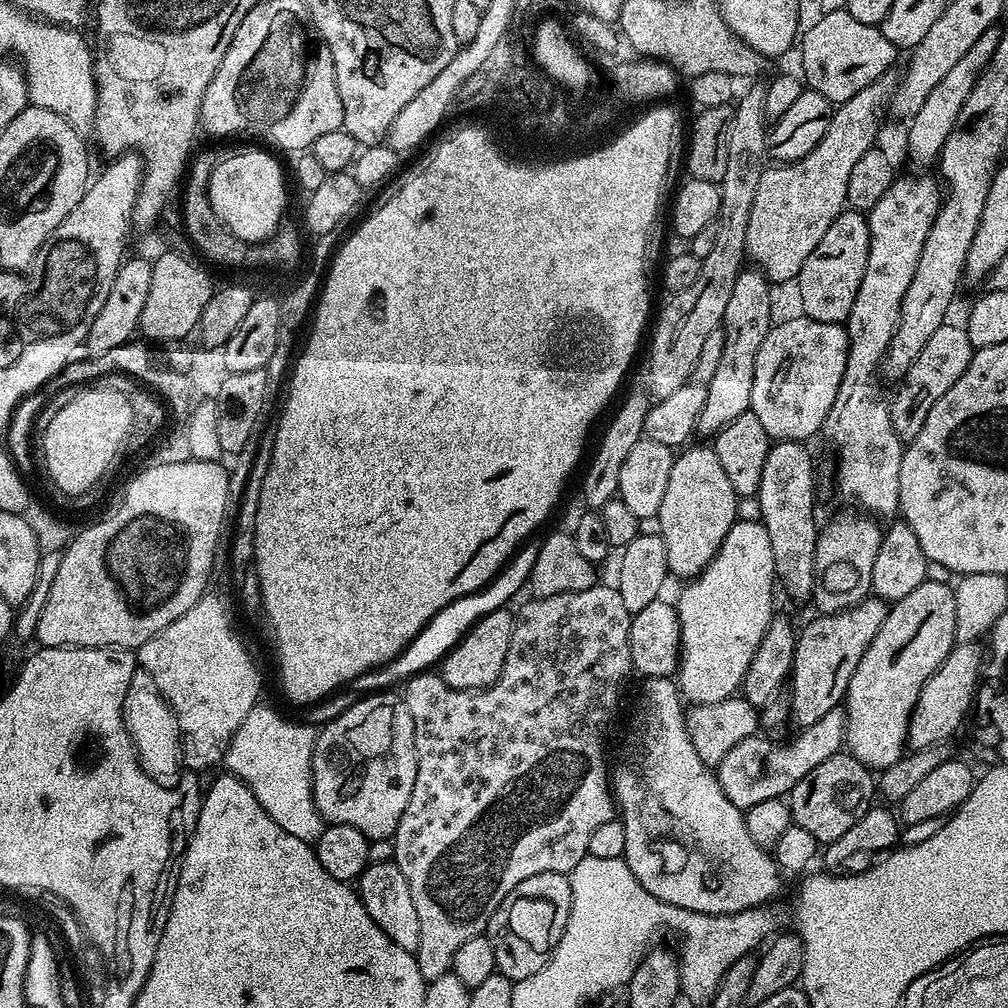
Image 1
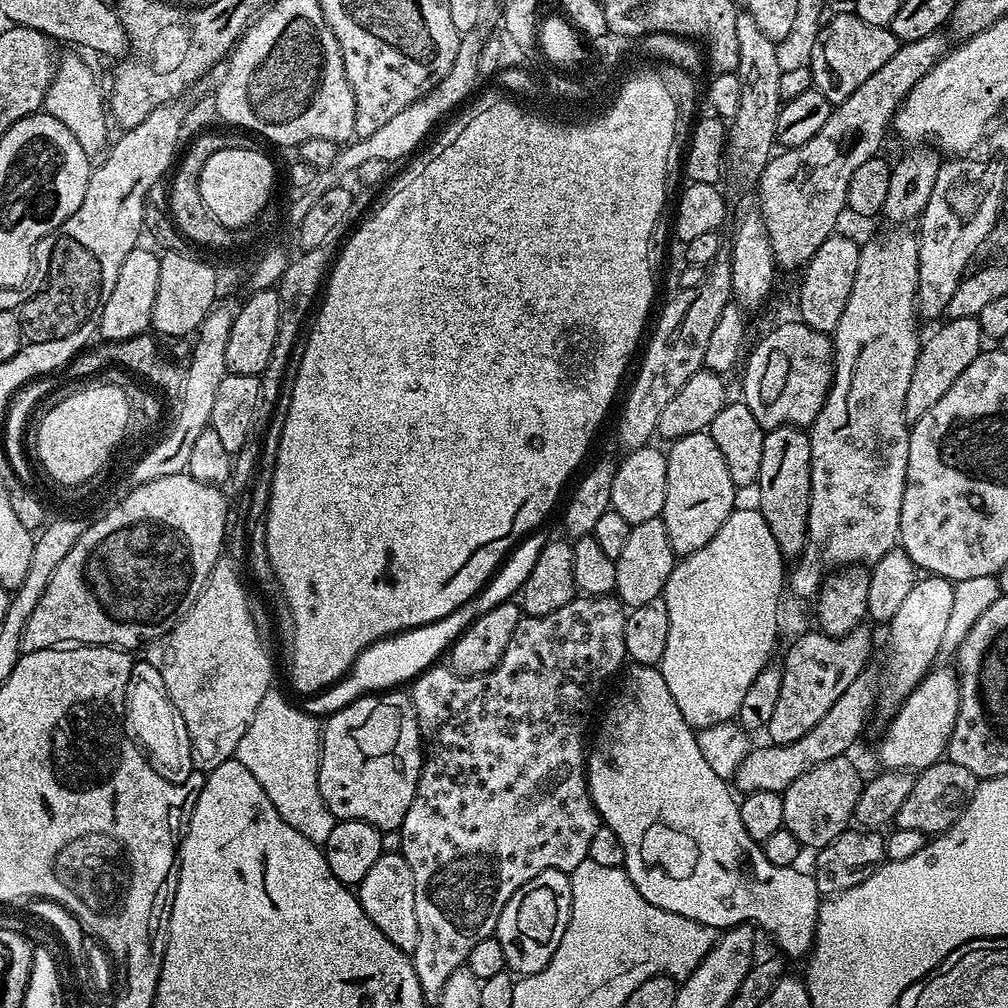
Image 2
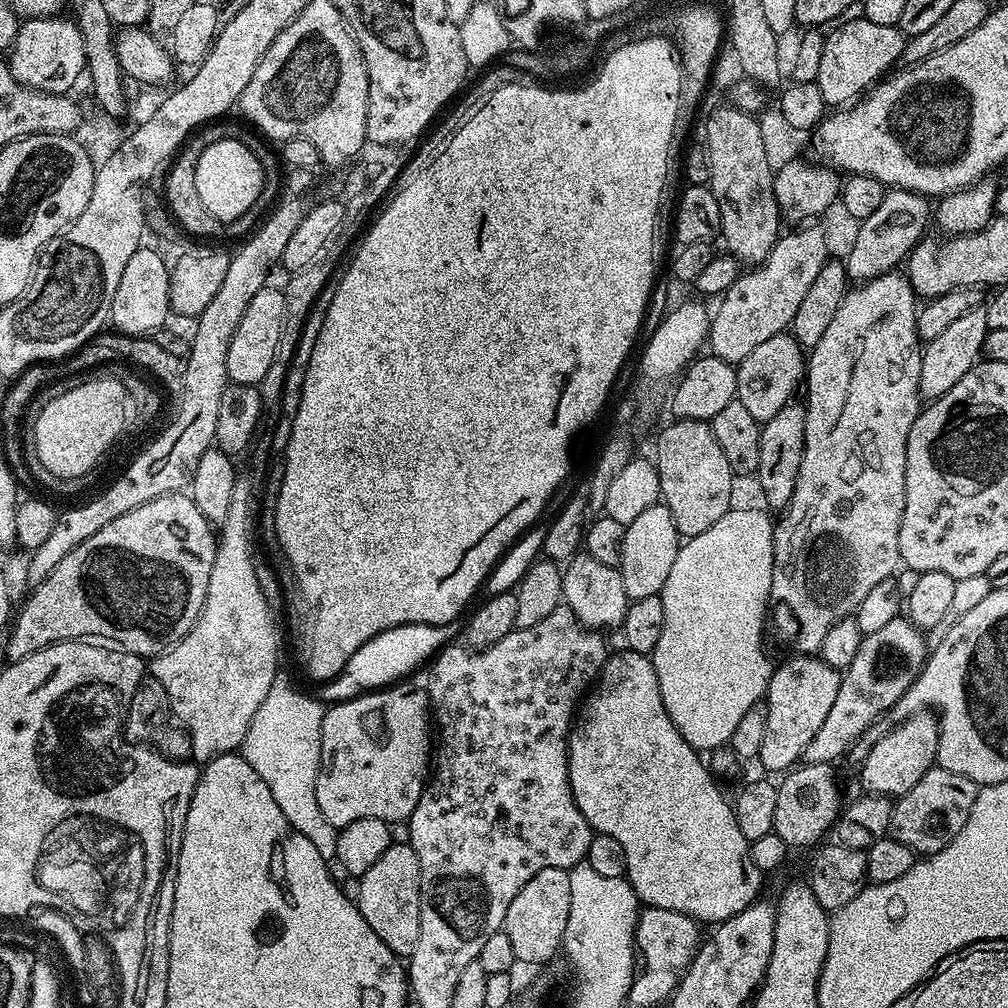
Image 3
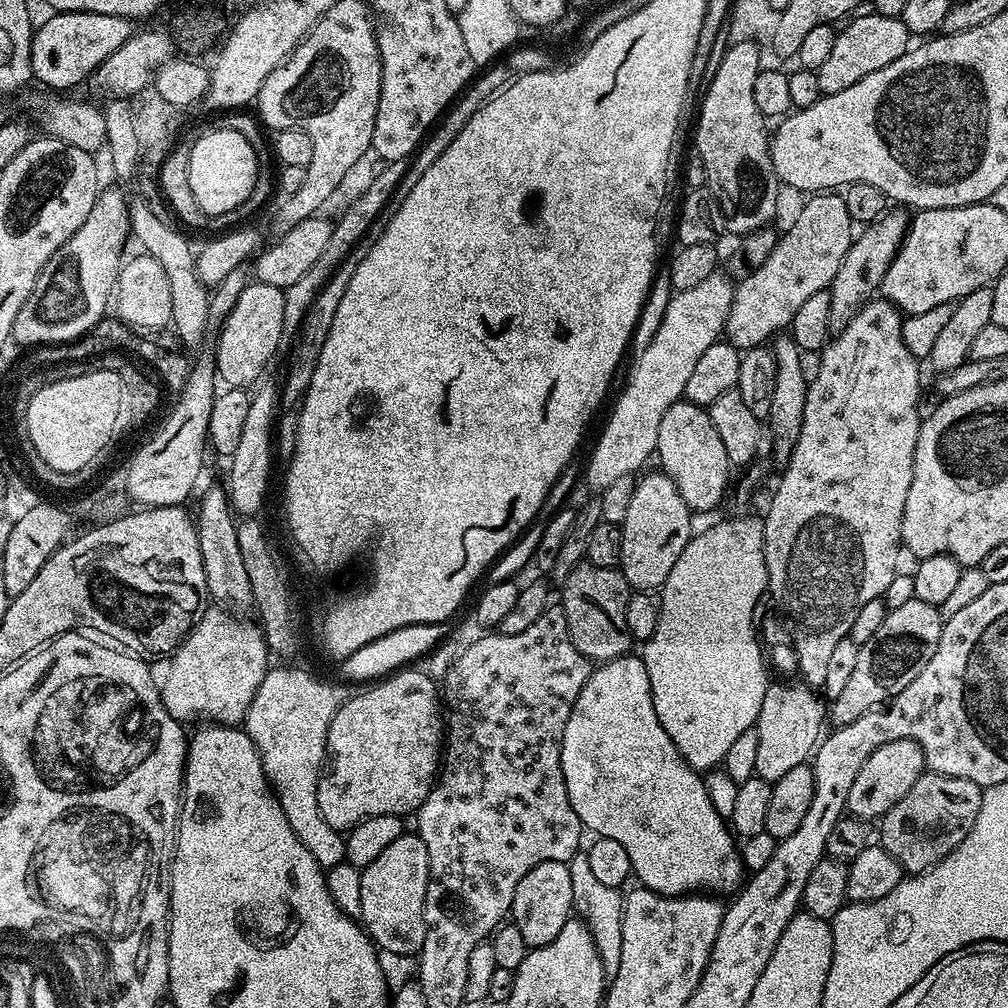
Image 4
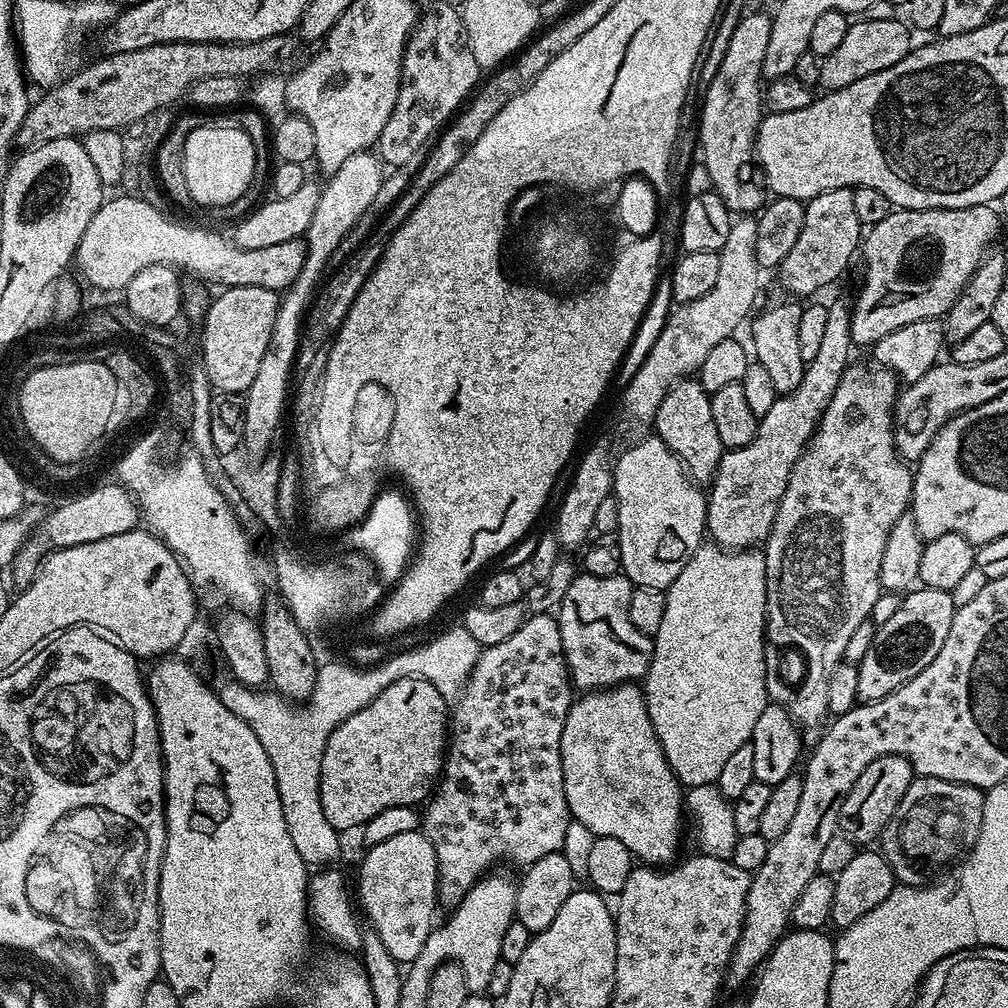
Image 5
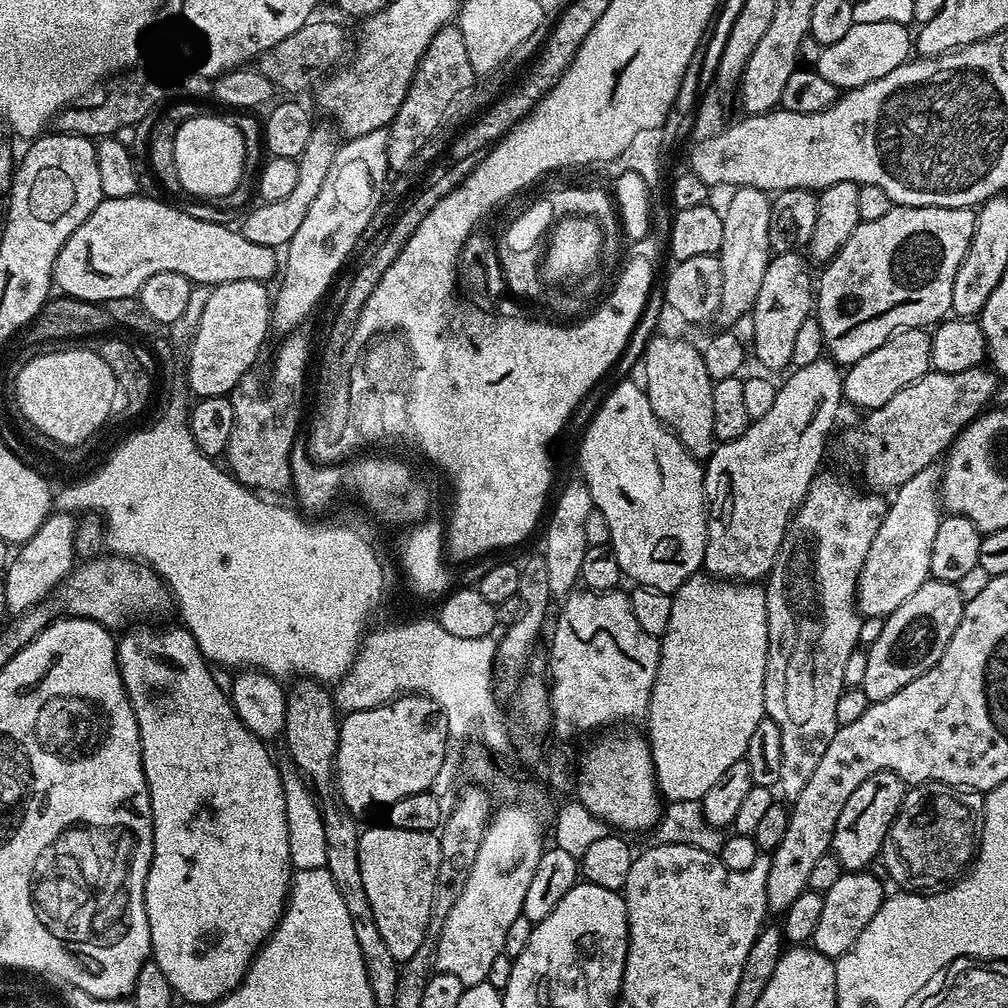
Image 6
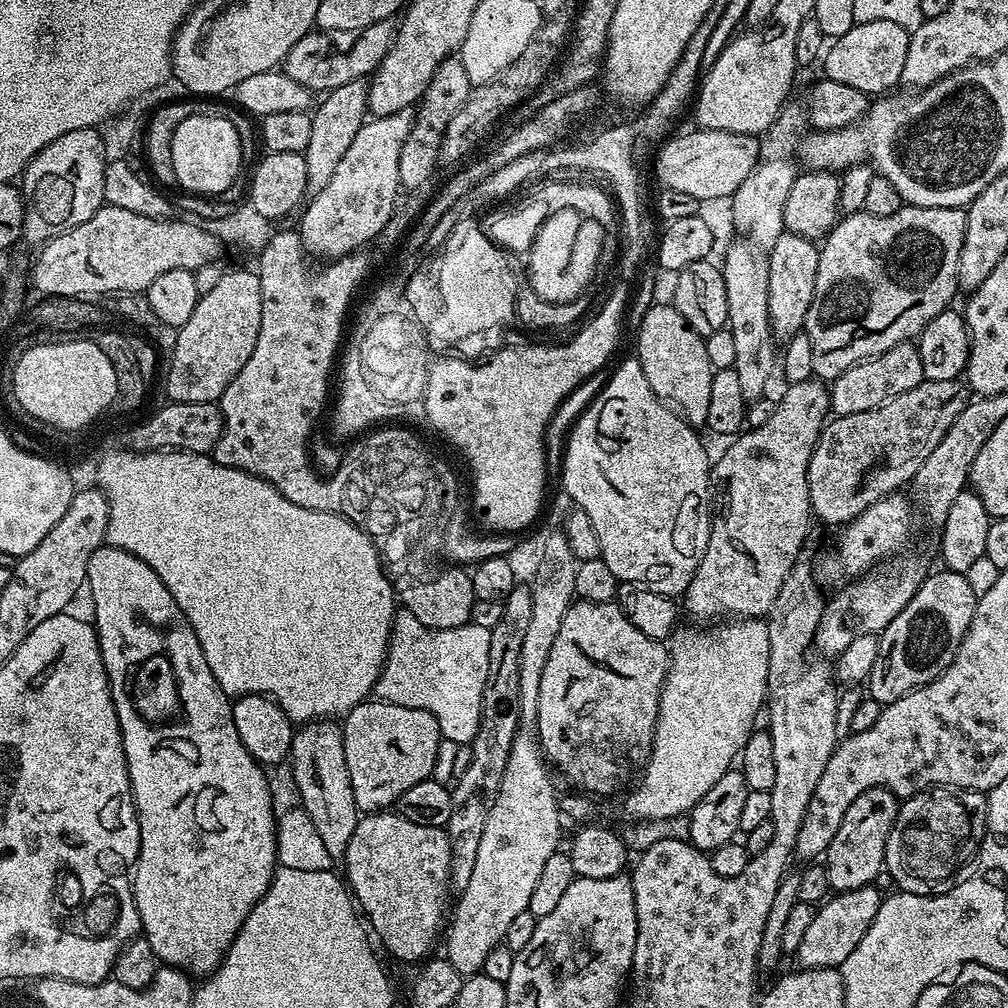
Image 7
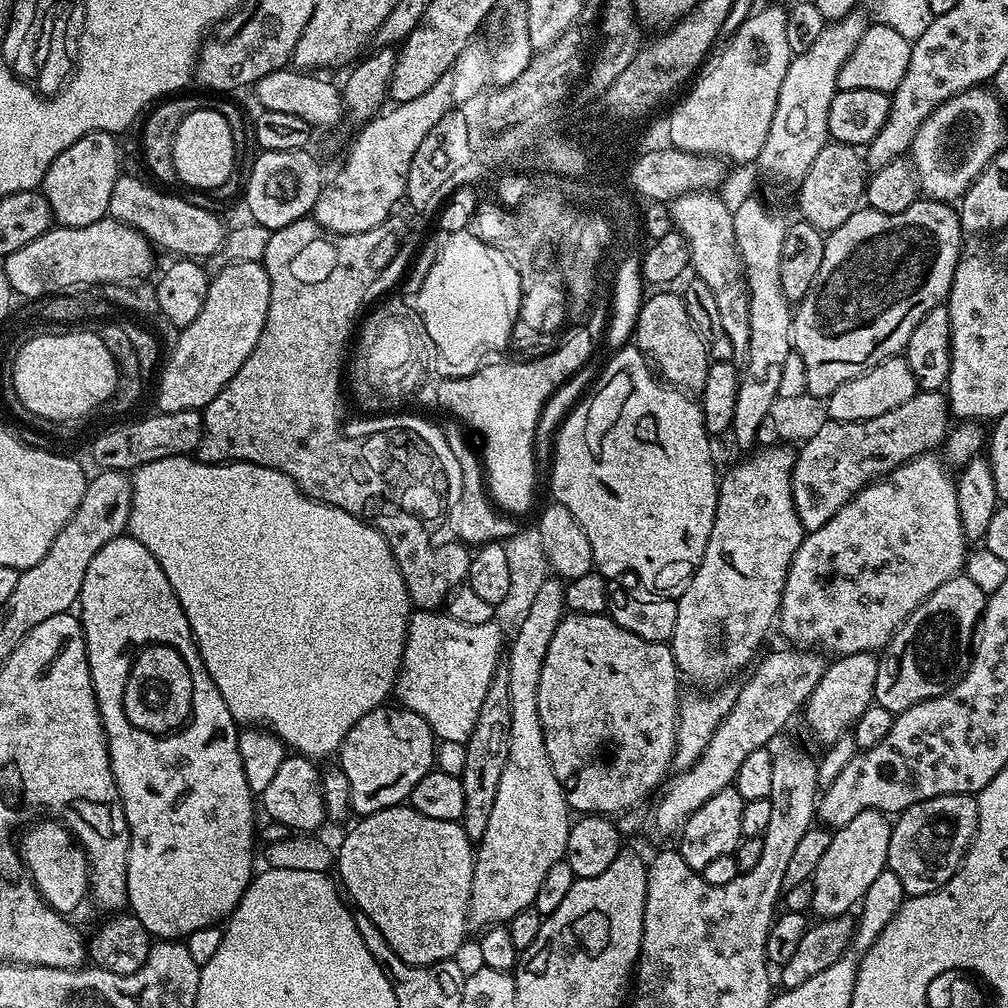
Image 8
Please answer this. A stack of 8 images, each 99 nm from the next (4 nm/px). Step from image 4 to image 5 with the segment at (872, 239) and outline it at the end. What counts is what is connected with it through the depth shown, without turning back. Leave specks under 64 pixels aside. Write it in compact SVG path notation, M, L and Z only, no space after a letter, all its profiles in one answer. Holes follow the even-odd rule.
M832 304L826 314L826 331L822 338L818 354L807 361L802 382L798 382L798 390L777 395L774 406L766 410L766 414L759 417L754 438L746 442L741 448L730 448L725 451L715 476L710 481L712 493L707 493L708 522L706 532L721 548L729 550L752 550L763 545L768 539L774 514L778 514L778 502L782 502L782 494L786 494L786 486L790 482L790 474L798 462L798 458L808 445L808 439L816 433L822 414L838 386L838 382L849 369L848 355L854 351L850 322L852 321L851 307L843 308L840 304Z

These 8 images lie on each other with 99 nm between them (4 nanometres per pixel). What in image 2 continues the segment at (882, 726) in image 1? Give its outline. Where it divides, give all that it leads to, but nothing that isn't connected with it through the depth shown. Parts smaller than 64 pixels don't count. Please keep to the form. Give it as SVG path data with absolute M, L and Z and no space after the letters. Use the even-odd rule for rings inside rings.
M925 575L917 579L914 590L906 594L898 614L887 625L888 657L884 660L884 673L880 676L880 697L876 704L885 718L895 716L905 698L924 681L924 675L937 663L936 655L946 644L946 626L950 622L950 609L954 607L953 581L941 576Z

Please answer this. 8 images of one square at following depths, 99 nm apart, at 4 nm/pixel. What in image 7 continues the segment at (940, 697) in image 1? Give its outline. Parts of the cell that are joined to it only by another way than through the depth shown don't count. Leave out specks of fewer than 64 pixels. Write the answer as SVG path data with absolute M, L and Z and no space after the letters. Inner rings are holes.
M871 788L850 802L850 810L842 817L842 826L838 826L838 834L834 834L834 842L830 842L822 860L833 893L869 887L880 872L882 876L886 838L894 826L897 811L898 797L885 788Z

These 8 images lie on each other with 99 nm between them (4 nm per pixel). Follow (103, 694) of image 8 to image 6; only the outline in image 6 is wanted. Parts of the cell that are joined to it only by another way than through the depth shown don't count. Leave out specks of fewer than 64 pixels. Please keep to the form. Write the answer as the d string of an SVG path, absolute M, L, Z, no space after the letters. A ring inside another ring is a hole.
M136 626L131 630L125 631L119 637L116 646L116 661L120 667L122 674L122 682L124 689L128 695L130 706L134 710L134 718L138 722L138 734L140 735L140 757L144 763L144 773L146 774L146 782L148 783L148 793L150 794L150 810L152 811L152 865L146 874L146 882L144 883L144 905L146 906L146 918L150 922L150 942L152 943L151 959L158 966L158 970L162 970L162 974L166 974L166 982L170 982L173 993L177 997L180 996L184 1000L189 1000L192 1004L204 1004L210 1006L216 1000L220 1000L226 993L232 992L236 985L243 980L248 972L249 966L252 964L252 959L256 957L264 941L272 935L277 924L280 922L281 916L284 915L284 905L289 896L289 888L292 886L292 878L294 869L290 862L290 838L286 830L286 798L284 797L284 777L281 769L276 769L276 764L272 761L272 756L267 752L265 741L258 739L251 730L248 729L242 721L236 717L236 712L232 709L232 701L229 693L220 689L220 684L216 681L216 676L211 672L209 661L204 659L202 645L197 642L196 637L189 634L187 627L180 628L144 628L148 626Z

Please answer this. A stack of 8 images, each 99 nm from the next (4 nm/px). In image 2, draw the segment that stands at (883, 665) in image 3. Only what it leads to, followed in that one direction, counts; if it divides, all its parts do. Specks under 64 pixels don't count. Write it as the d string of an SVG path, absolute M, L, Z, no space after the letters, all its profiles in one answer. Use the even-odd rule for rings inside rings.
M855 687L848 688L846 694L842 694L842 698L838 698L838 702L834 702L834 706L826 714L826 718L822 718L822 722L818 722L818 726L814 726L802 738L789 744L769 743L768 748L753 747L752 752L746 754L744 761L737 767L734 777L735 787L737 789L740 787L741 793L744 794L758 790L783 793L784 789L789 788L803 772L809 772L815 764L830 762L830 758L838 758L851 753L852 743L864 732L864 708L860 705L859 698L856 697L856 691Z

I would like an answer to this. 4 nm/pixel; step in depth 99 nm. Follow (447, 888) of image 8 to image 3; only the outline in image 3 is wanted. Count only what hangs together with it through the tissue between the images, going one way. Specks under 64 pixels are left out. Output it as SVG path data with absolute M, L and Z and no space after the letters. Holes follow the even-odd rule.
M394 842L366 870L364 876L359 877L360 888L355 894L355 901L362 918L370 922L370 930L390 946L390 950L401 958L411 958L414 946L418 946L418 934L422 926L420 917L420 867L418 854L407 842Z

